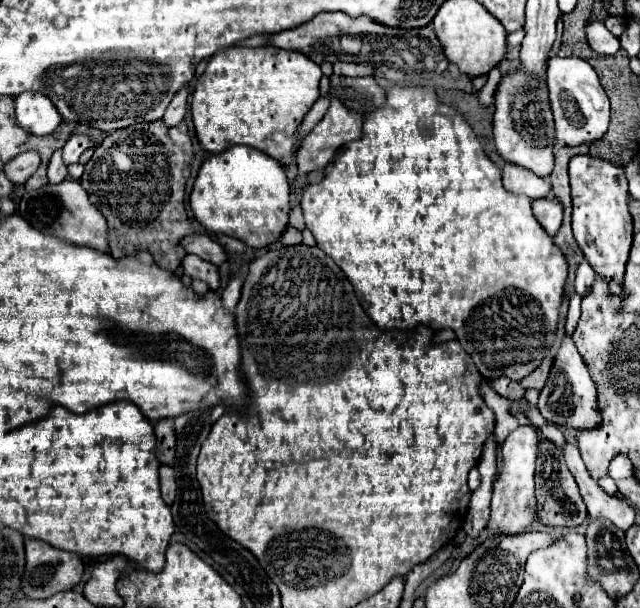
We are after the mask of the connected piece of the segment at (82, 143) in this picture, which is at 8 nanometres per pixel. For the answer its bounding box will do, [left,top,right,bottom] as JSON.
[63,134,97,164]

